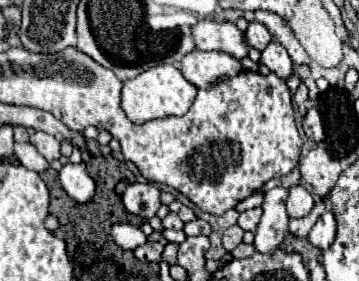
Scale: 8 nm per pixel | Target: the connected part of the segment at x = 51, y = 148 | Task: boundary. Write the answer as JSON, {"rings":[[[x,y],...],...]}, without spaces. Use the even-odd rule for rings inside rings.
{"rings":[[[35,132],[35,134],[31,136],[31,144],[33,144],[49,162],[61,156],[61,152],[59,152],[59,140],[53,138],[53,136],[49,136],[49,134],[45,134],[45,132]]]}

